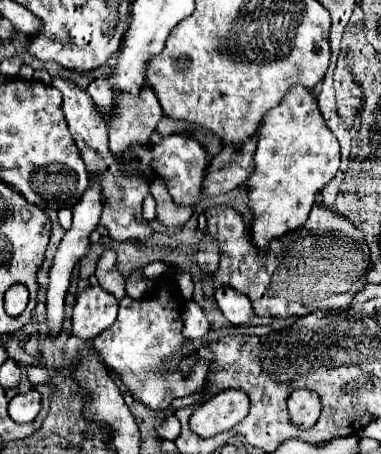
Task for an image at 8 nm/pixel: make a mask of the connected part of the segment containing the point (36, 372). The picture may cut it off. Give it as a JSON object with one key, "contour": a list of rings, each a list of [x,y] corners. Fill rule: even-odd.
{"contour":[[[28,365],[28,377],[34,383],[48,383],[48,379],[54,377],[56,373],[60,373],[60,371],[48,369],[48,367],[32,367],[32,365]]]}

